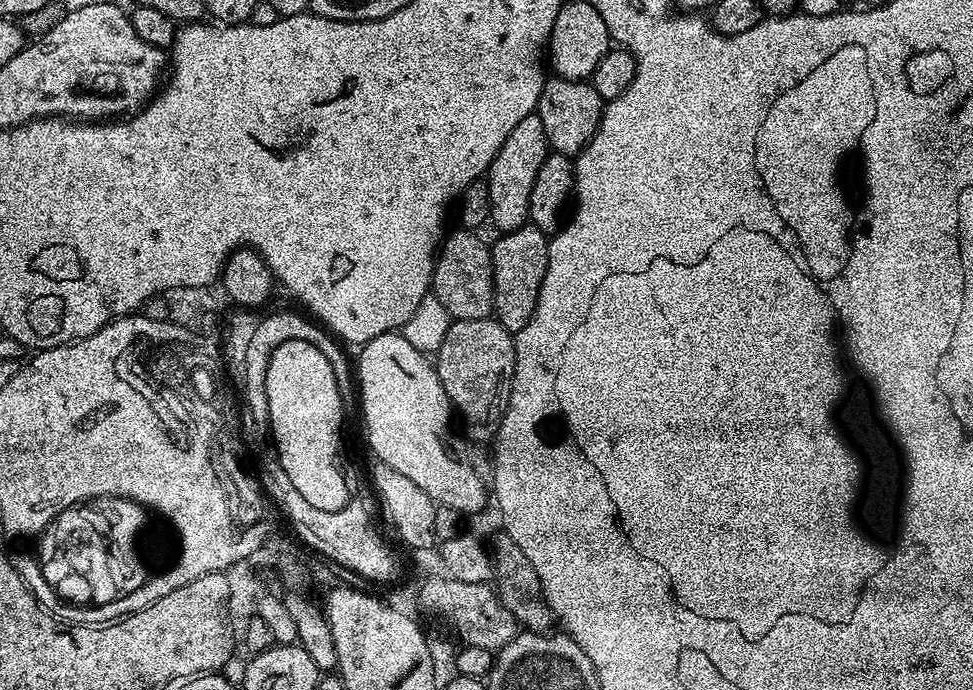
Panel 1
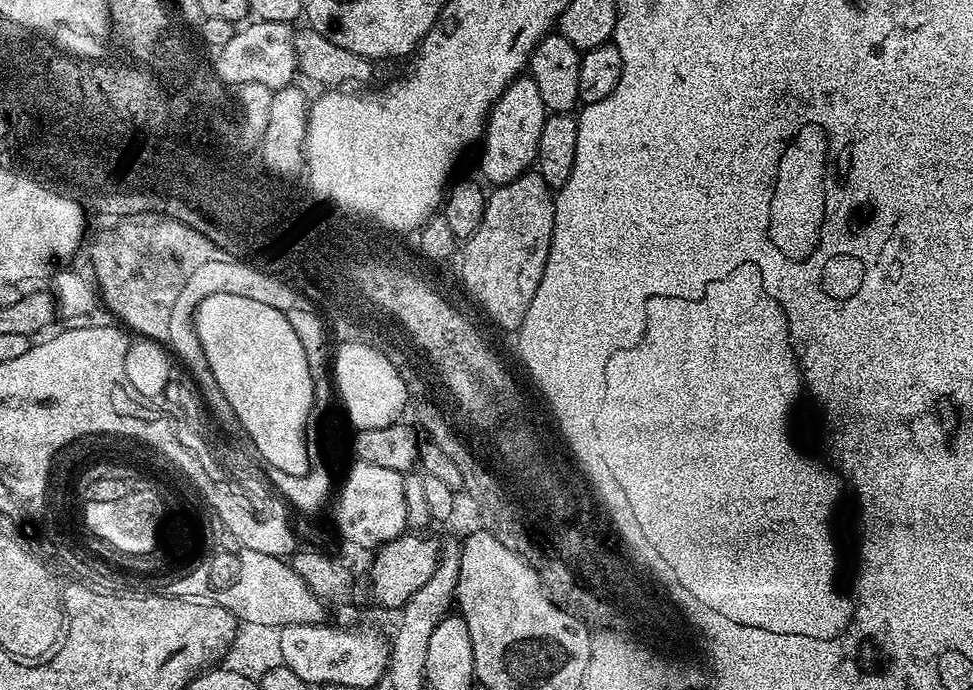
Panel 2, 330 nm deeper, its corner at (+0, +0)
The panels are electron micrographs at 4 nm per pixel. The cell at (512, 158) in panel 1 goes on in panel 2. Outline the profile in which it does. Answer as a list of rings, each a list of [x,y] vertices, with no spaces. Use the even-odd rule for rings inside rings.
[[[521,74],[510,82],[510,86],[506,86],[504,93],[492,105],[492,113],[488,115],[486,131],[482,137],[484,149],[480,152],[480,172],[489,180],[489,185],[514,182],[514,178],[535,165],[538,138],[542,138],[542,126],[549,114],[531,75]]]

